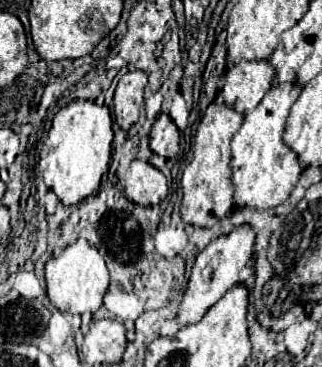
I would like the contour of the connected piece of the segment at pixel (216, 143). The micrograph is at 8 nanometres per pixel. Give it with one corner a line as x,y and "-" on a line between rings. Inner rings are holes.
213,101
193,139
193,158
185,167
181,177
183,201
181,217
185,223
199,227
213,227
225,213
233,207
233,187
231,187
231,137
241,127
243,113
227,107
225,103

